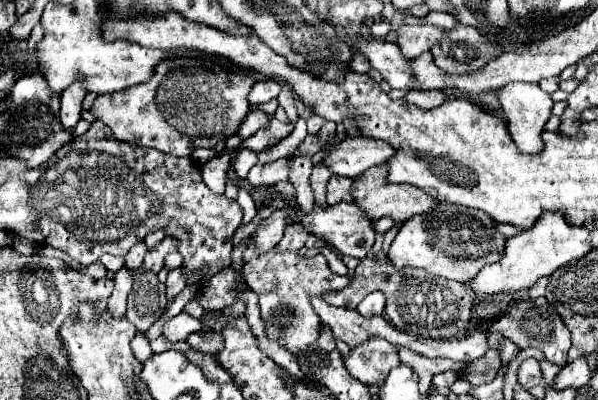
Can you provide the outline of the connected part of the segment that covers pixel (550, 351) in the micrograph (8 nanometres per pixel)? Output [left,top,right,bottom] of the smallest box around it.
[487,302,571,366]

